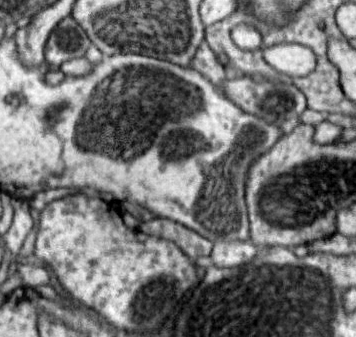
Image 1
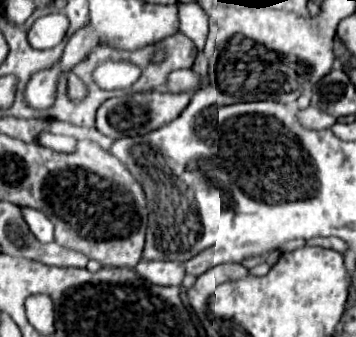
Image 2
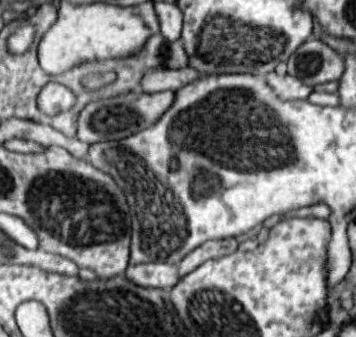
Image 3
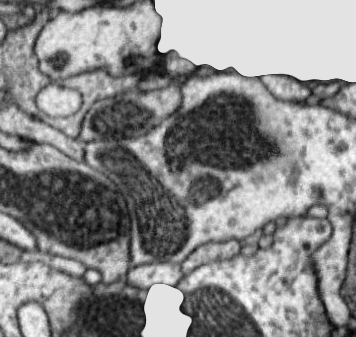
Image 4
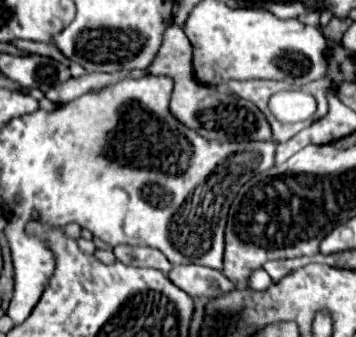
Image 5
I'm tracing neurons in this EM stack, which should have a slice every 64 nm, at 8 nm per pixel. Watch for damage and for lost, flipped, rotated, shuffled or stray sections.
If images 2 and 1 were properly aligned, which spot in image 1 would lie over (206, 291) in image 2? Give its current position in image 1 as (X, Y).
(184, 271)

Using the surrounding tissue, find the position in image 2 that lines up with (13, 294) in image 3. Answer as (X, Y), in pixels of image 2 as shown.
(24, 285)

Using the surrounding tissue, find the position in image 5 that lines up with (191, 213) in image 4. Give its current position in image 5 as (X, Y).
(163, 215)

